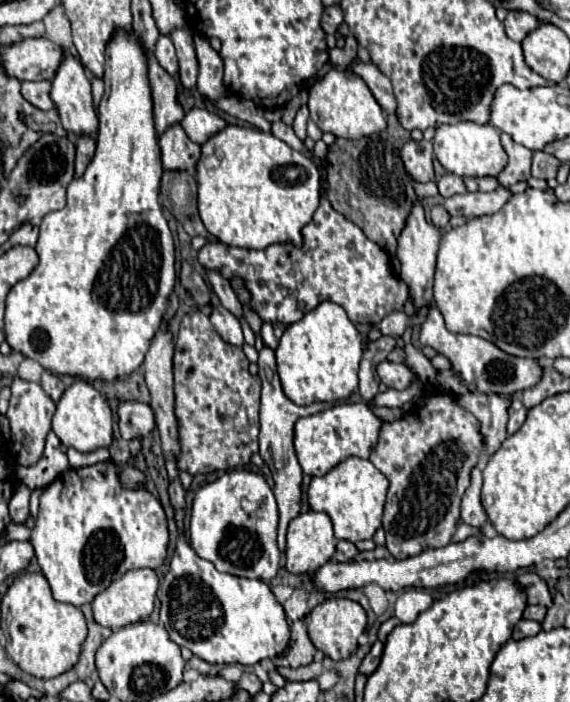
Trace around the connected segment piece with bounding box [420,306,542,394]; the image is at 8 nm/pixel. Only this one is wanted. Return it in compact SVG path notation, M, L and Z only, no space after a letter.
M432 306L428 310L426 320L420 326L420 342L424 346L432 346L436 352L448 356L450 362L452 362L452 370L456 370L460 374L462 382L466 382L472 392L514 394L518 390L532 388L542 376L542 368L536 360L508 356L496 344L492 344L484 338L478 338L478 336L448 332L446 326L444 326L444 318L442 318L442 314L436 306Z

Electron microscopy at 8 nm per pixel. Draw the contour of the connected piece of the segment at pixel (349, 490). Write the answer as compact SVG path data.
M346 458L336 468L320 478L312 478L308 488L308 504L316 512L324 512L332 518L334 536L338 540L358 542L368 540L382 526L382 510L386 502L388 480L386 476L374 468L370 460L364 458Z

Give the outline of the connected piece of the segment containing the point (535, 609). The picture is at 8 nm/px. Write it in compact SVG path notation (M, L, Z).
M528 606L526 612L524 612L524 618L528 618L528 620L536 620L536 622L542 622L542 620L546 618L546 612L548 612L546 606Z

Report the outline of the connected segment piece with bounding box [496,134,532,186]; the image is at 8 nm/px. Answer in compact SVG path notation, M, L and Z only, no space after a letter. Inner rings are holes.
M502 134L502 146L506 154L510 154L510 160L506 168L496 176L502 186L512 186L520 180L530 178L530 160L532 160L532 150L516 144L508 134Z

